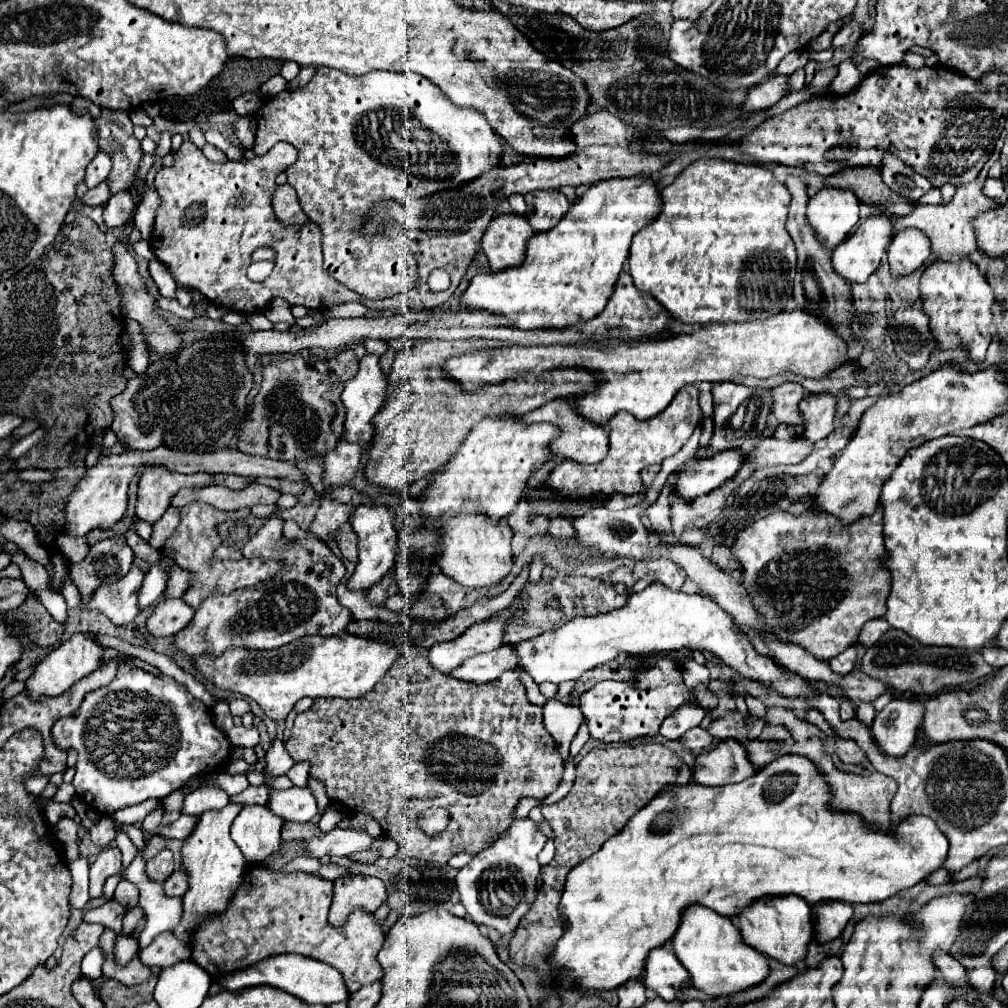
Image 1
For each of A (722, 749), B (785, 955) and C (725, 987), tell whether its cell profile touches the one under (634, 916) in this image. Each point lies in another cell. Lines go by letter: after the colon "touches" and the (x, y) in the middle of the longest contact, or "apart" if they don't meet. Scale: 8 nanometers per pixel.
A: touches (723, 784)
B: touches (775, 896)
C: touches (702, 906)

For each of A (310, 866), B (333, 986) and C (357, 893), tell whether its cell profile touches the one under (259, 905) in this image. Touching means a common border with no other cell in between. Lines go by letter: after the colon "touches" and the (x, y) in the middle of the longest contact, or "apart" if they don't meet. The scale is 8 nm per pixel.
A: touches (295, 872)
B: touches (296, 954)
C: touches (347, 916)

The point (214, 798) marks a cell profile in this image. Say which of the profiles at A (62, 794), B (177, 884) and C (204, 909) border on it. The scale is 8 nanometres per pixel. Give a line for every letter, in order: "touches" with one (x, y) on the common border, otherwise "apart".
A: apart
B: apart
C: touches (213, 809)

